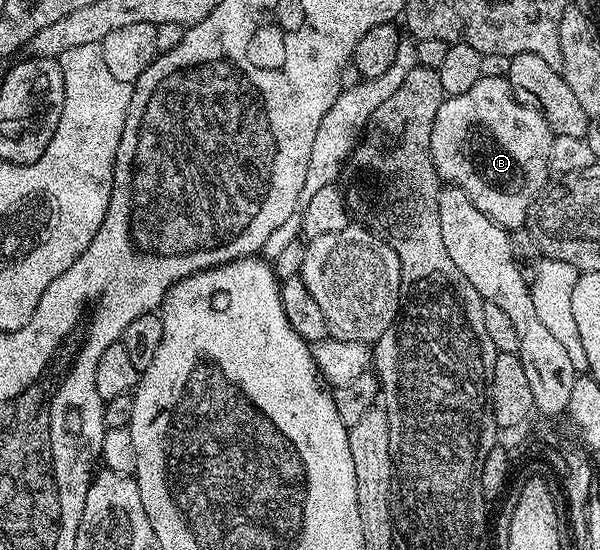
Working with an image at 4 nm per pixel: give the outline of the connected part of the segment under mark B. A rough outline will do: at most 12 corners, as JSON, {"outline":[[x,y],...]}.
{"outline":[[504,75],[439,106],[434,169],[500,228],[550,183],[553,131]]}

